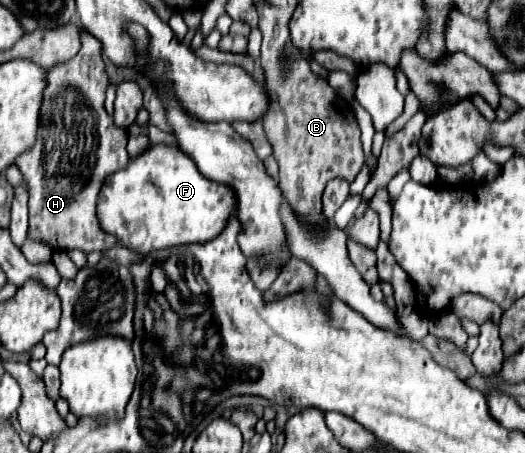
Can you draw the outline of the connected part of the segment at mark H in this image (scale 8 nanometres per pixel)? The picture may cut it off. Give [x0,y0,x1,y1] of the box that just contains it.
[16,32,130,252]

